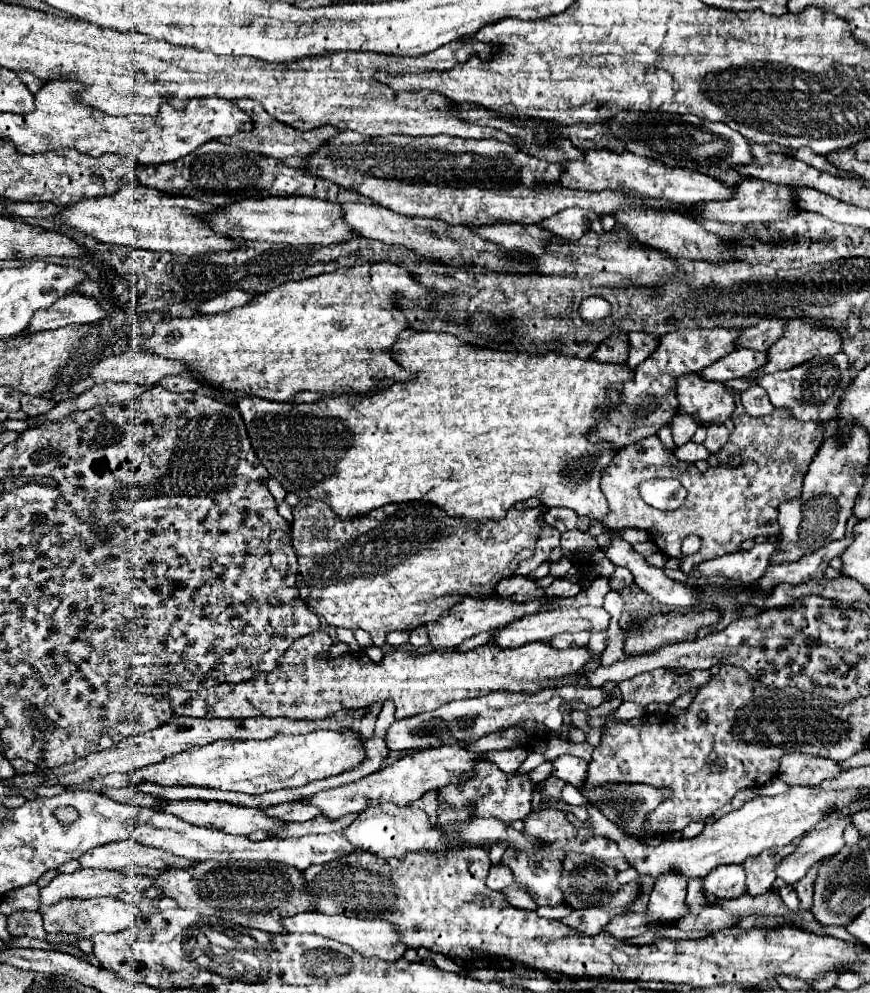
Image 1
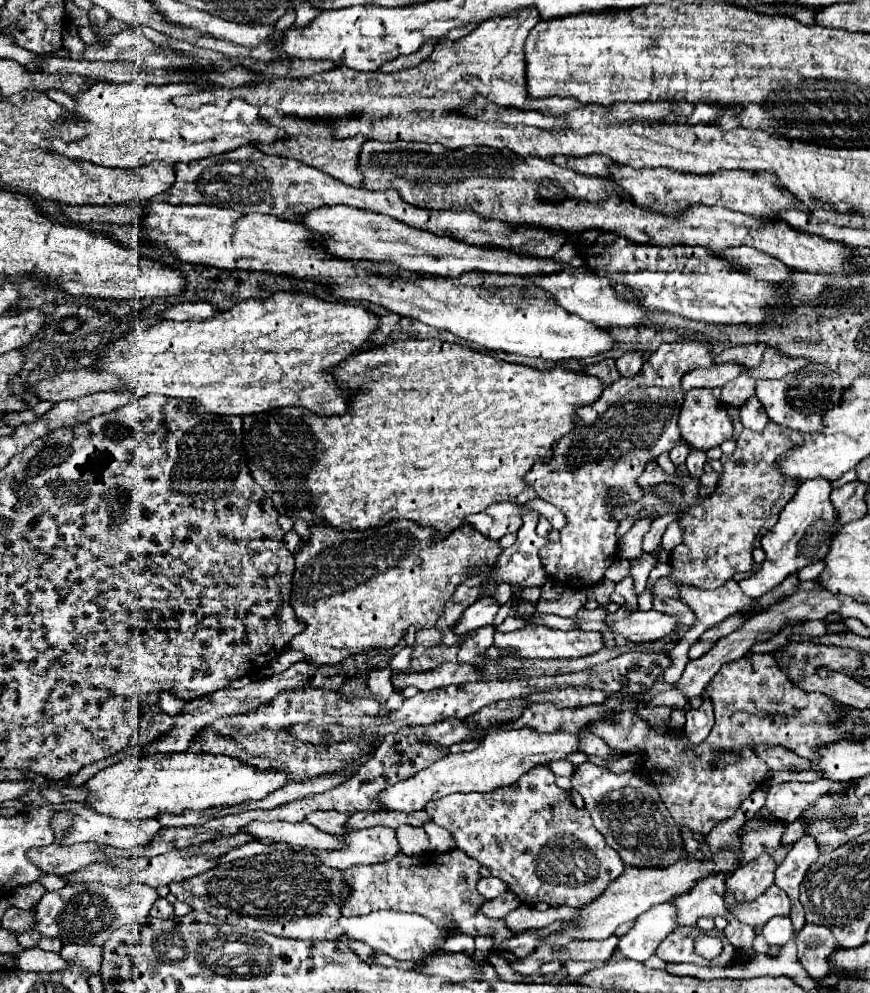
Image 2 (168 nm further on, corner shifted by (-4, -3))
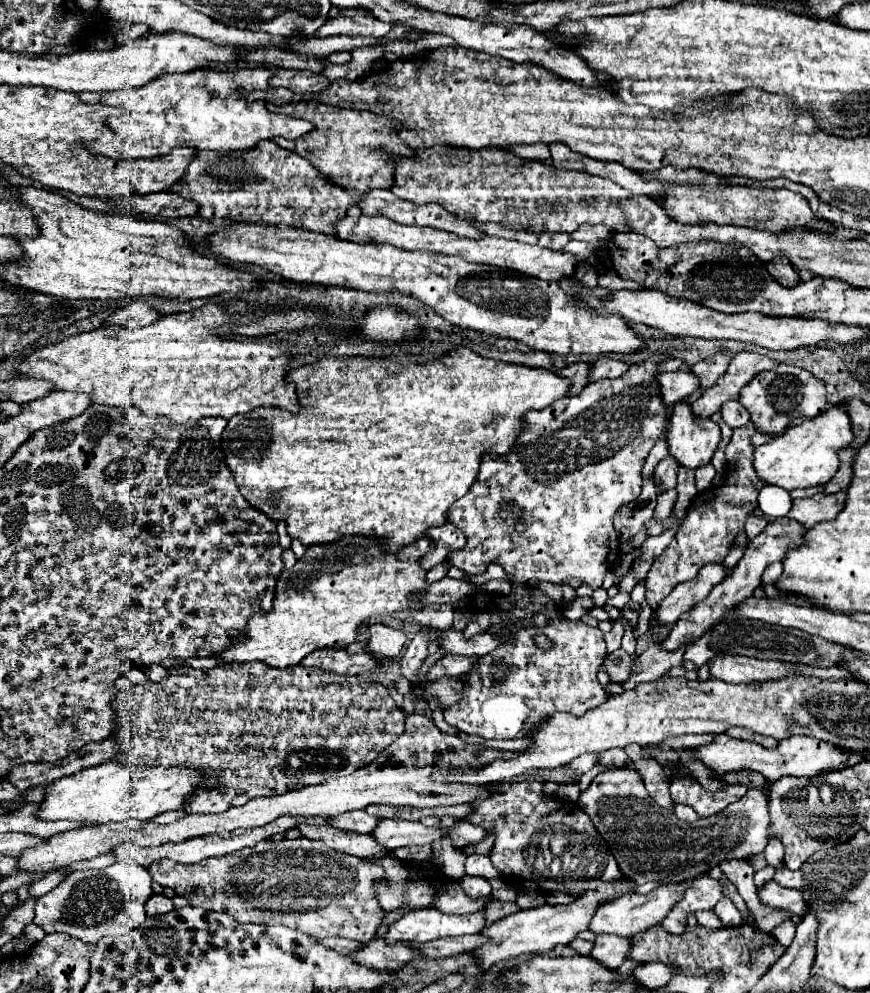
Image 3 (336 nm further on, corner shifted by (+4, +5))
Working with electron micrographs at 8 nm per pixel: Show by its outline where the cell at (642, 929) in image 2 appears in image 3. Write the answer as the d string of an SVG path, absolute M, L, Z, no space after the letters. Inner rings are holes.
M600 934L594 940L594 950L590 952L592 958L600 960L608 968L618 968L626 960L626 954L630 952L632 938L618 938L616 934Z

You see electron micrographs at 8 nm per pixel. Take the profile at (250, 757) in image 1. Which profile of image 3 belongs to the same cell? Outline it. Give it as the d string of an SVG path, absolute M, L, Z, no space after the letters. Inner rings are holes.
M104 762L92 768L86 768L78 774L58 778L46 788L42 808L38 818L42 820L86 820L94 824L120 822L120 820L152 820L154 816L180 810L186 806L186 798L202 786L206 774L202 770L190 770L190 766L132 766L120 762Z

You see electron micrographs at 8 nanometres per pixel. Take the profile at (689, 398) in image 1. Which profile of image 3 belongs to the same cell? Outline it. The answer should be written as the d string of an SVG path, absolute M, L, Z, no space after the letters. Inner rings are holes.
M676 402L668 428L668 452L686 468L710 462L720 442L720 428L712 418L694 418L690 404Z

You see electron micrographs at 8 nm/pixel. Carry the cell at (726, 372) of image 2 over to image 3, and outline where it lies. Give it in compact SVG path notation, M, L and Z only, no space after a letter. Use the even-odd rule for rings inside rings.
M682 368L676 372L662 372L658 376L658 384L664 404L670 406L678 400L688 398L698 388L698 378L694 378L694 374L690 374L688 368Z

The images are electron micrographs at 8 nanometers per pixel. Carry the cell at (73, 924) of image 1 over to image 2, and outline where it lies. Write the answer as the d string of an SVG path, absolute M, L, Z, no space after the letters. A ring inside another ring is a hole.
M100 882L72 884L62 890L46 892L36 904L36 930L42 936L58 938L62 944L96 944L102 946L114 930L134 924L148 916L148 910L158 900L154 888L132 882L126 886L104 886Z

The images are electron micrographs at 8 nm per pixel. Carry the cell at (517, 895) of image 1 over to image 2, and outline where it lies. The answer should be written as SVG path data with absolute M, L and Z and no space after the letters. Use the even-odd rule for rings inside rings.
M504 892L502 896L484 902L484 904L478 908L478 912L484 914L484 916L488 916L488 918L504 918L508 912L516 910L520 904L522 904L522 902L520 902L512 892Z

